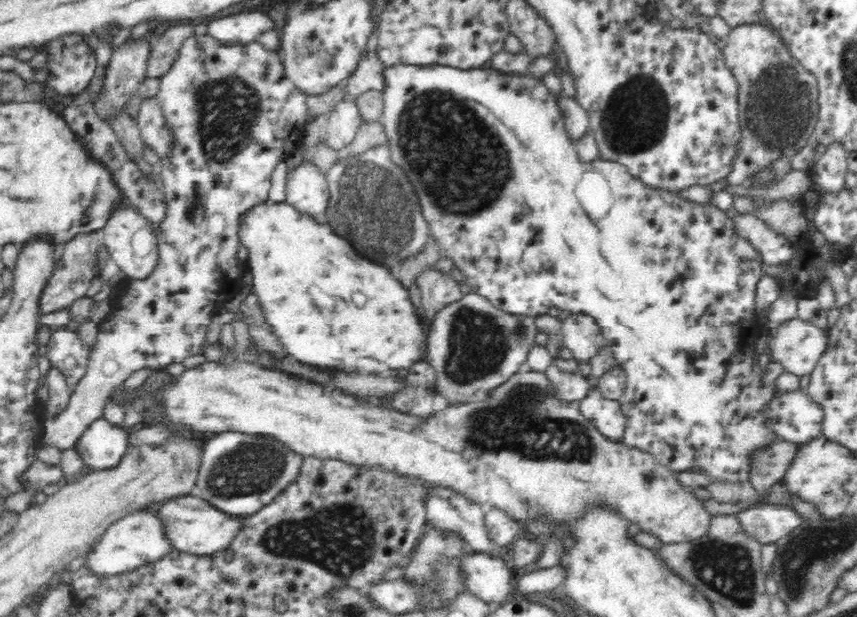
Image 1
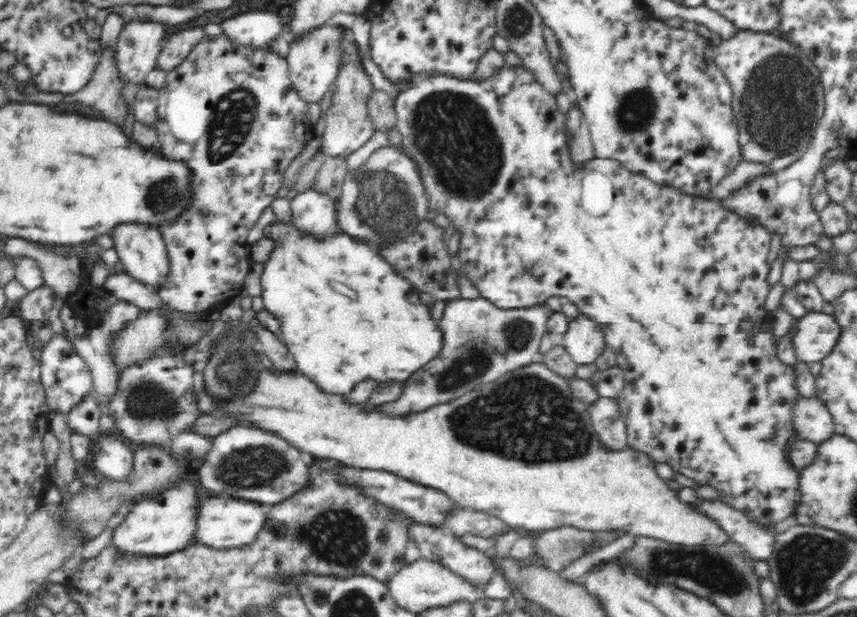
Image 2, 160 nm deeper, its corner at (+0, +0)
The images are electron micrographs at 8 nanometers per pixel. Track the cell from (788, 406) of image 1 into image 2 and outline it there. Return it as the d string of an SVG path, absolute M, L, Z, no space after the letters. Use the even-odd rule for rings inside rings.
M816 396L798 398L791 408L791 425L797 438L815 443L828 440L835 434L832 415Z

